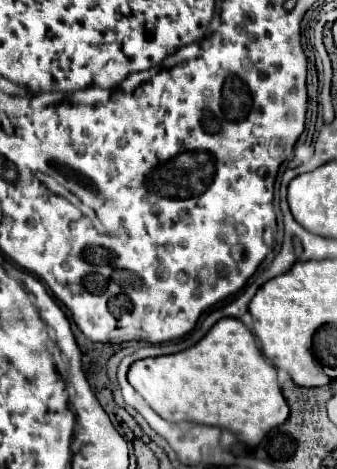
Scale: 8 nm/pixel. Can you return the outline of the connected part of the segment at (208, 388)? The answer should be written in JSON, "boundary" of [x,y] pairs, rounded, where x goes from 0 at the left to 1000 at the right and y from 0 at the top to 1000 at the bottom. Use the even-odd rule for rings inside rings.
{"boundary":[[[691,676],[644,684],[585,736],[549,748],[395,774],[377,804],[395,829],[484,893],[680,915],[733,949],[763,949],[786,923],[858,885],[822,817],[822,787],[780,761],[751,710]]]}

